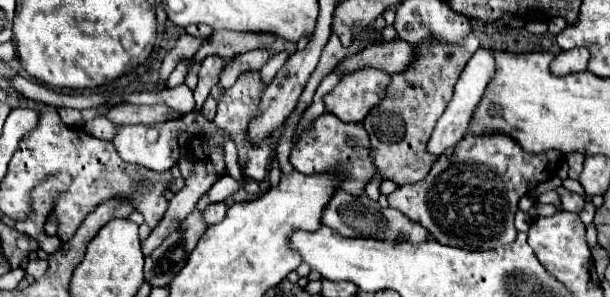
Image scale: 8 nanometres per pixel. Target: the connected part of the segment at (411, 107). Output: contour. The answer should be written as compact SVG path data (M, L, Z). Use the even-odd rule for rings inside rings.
M474 34L464 38L460 44L438 44L432 40L428 48L416 48L416 62L406 72L392 76L388 96L364 118L378 174L394 180L398 186L414 184L426 178L432 164L438 160L426 150L426 144L452 98L452 90L462 68L478 46L480 42Z

